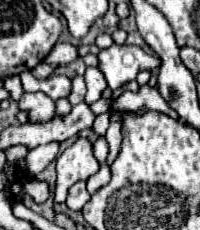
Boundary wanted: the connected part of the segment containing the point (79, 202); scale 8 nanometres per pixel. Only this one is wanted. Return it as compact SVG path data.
M79 180L77 184L73 184L73 188L69 188L69 196L65 200L65 204L69 206L69 210L81 210L87 202L89 202L89 192L85 188L85 180Z

